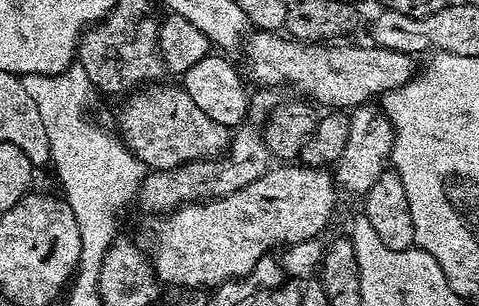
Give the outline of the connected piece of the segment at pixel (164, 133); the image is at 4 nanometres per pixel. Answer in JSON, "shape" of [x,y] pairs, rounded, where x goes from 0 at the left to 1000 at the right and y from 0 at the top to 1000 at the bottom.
{"shape":[[[311,275],[265,310],[261,333],[267,337],[251,359],[248,448],[311,559],[453,520],[478,480],[478,415],[455,405],[455,392],[438,392],[438,379],[397,327],[382,278],[334,284],[334,275]]]}

